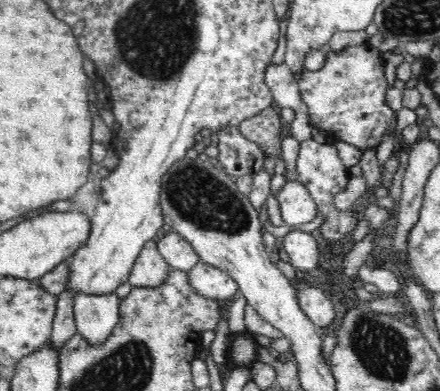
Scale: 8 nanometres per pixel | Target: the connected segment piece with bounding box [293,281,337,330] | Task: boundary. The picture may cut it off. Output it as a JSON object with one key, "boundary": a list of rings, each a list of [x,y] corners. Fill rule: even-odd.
{"boundary":[[[293,282],[298,303],[306,317],[320,330],[330,329],[337,318],[332,300],[320,288],[305,282]]]}

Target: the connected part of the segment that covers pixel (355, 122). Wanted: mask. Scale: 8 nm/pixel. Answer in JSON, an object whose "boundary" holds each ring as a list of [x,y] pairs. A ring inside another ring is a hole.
{"boundary":[[[369,43],[348,47],[336,55],[325,47],[326,62],[318,72],[304,70],[300,95],[314,127],[332,137],[358,147],[363,153],[377,150],[384,136],[396,130],[396,111],[386,103],[388,83],[384,77],[383,53]]]}

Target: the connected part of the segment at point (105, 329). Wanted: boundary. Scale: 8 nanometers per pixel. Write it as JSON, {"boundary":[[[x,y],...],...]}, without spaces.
{"boundary":[[[76,294],[73,298],[77,332],[86,343],[104,343],[119,322],[118,295]]]}

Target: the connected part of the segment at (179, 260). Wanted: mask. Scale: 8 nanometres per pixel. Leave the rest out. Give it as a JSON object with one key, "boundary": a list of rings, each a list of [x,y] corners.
{"boundary":[[[176,232],[166,233],[156,240],[158,250],[164,260],[170,265],[178,267],[178,270],[190,272],[196,262],[200,261],[192,245]]]}

